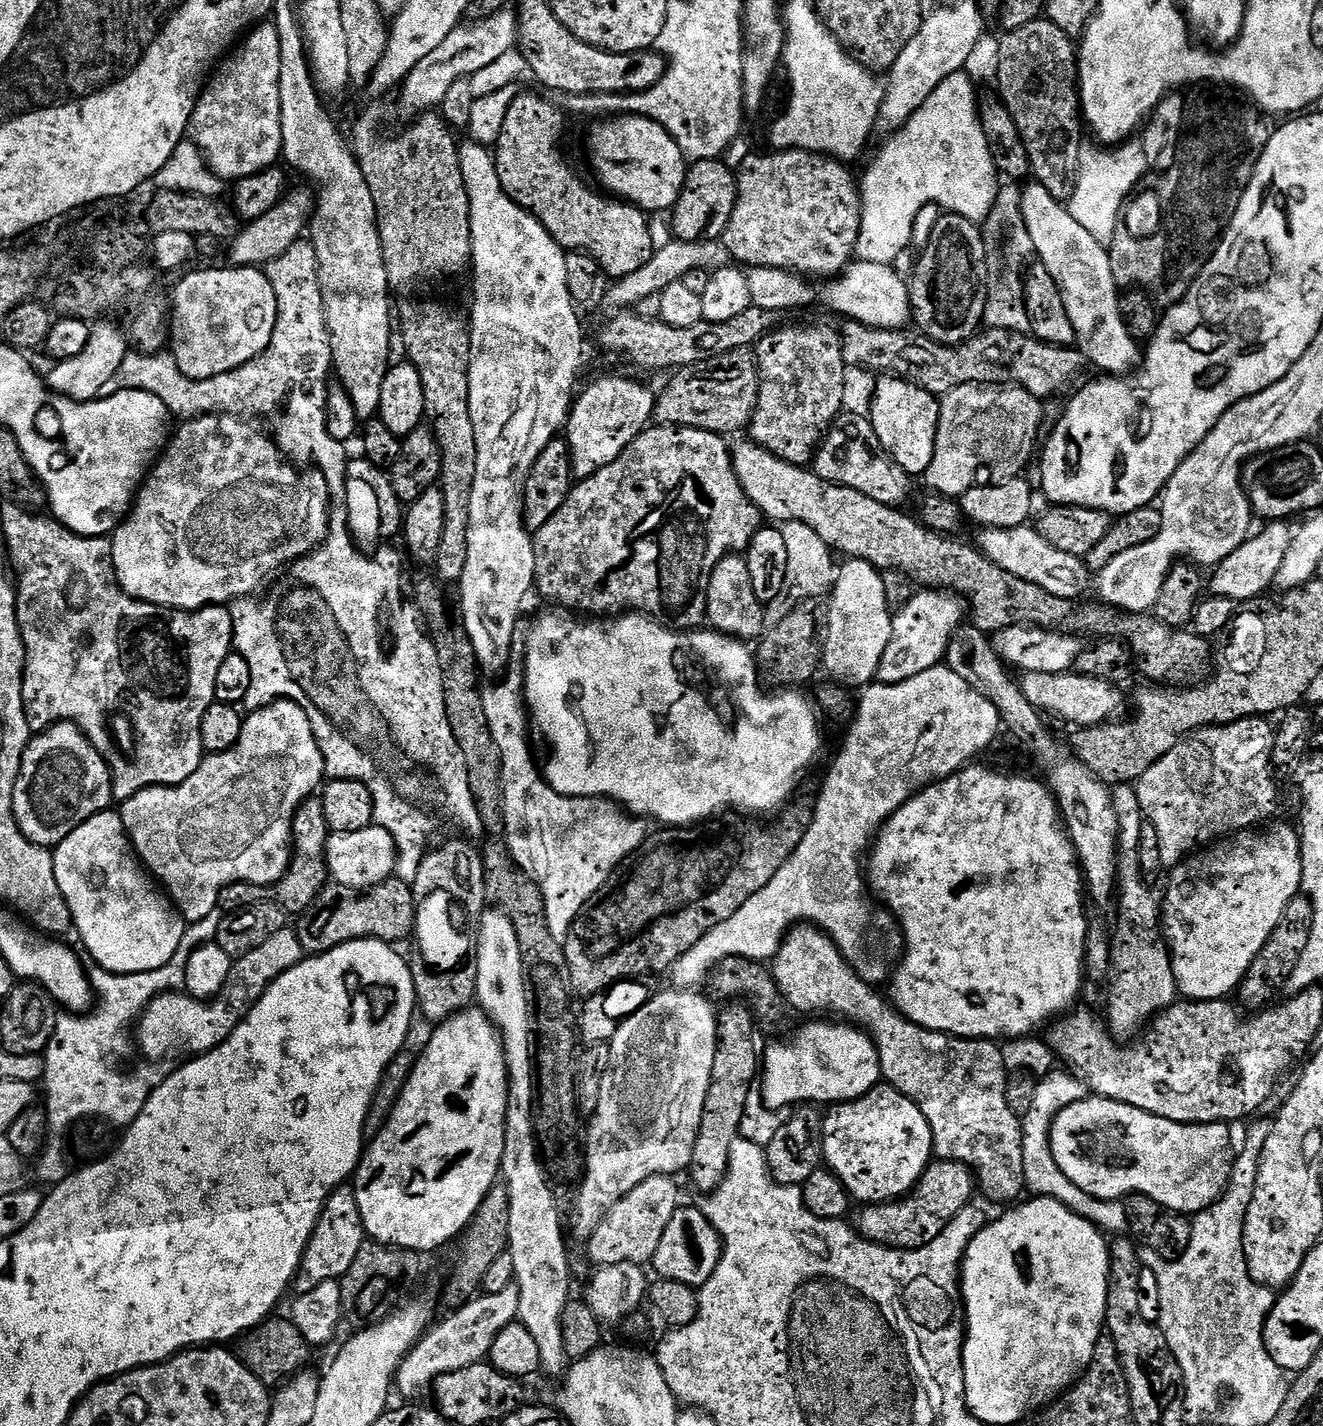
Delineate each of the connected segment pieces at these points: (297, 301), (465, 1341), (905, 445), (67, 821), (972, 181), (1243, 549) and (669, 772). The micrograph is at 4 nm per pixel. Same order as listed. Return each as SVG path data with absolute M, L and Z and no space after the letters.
M301 238L294 246L290 246L290 250L286 250L286 254L271 260L266 266L266 275L270 286L274 286L274 298L278 302L278 314L276 315L274 334L262 355L255 356L251 362L242 365L241 368L235 368L233 372L218 374L214 378L206 378L205 380L191 380L186 378L186 374L182 374L182 370L178 370L175 360L167 351L149 354L132 350L122 362L114 384L117 389L142 390L154 394L154 398L162 398L162 402L168 407L169 413L173 417L184 416L180 418L185 421L194 420L198 416L217 414L241 418L277 415L276 424L280 429L274 432L276 446L291 463L297 466L315 466L316 458L312 458L314 446L318 446L326 440L326 460L328 462L336 460L336 489L332 494L338 496L344 491L344 478L348 474L350 453L344 449L347 447L341 441L334 438L324 438L326 426L322 426L322 410L326 410L326 398L330 387L327 380L328 376L330 380L333 366L326 310L318 282L318 258L314 254L312 241L308 238Z
M511 1286L498 1294L480 1294L461 1303L453 1316L425 1332L424 1337L408 1351L408 1357L400 1363L394 1381L398 1392L404 1396L416 1396L423 1388L431 1389L442 1374L462 1370L471 1364L481 1363L491 1353L494 1338L506 1326L510 1326L520 1315L518 1298L520 1292Z
M881 375L872 392L870 419L880 444L902 466L909 477L923 477L934 458L934 446L940 421L940 400L922 386L901 380L898 376Z
M61 722L33 735L14 786L14 814L22 834L52 850L82 822L113 807L111 767L95 743L74 723Z
M967 71L950 74L937 89L922 102L922 106L880 148L872 160L864 180L859 181L860 189L860 233L854 253L855 259L866 262L895 265L896 259L908 248L916 219L927 204L937 204L945 213L953 212L978 226L991 217L996 207L998 173L990 146L986 146L986 134L980 125L978 90Z
M1271 521L1264 530L1245 539L1244 544L1213 569L1209 591L1238 604L1252 602L1267 593L1275 583L1278 570L1286 556L1293 531L1285 521Z
M552 610L556 612L544 612L536 620L536 625L528 632L528 649L522 652L524 657L524 698L528 702L528 710L531 719L549 736L550 739L556 740L560 736L560 727L568 720L568 699L576 700L580 696L580 716L584 719L584 728L588 731L588 744L592 749L589 750L588 756L572 756L569 760L563 760L562 757L556 756L548 765L543 765L542 775L547 780L548 785L558 794L563 796L603 796L605 800L613 801L620 805L621 809L627 810L633 817L636 816L653 816L657 820L657 825L660 826L696 826L701 822L711 821L716 818L719 812L728 812L733 808L733 813L744 814L740 812L772 812L775 808L783 809L785 807L784 800L788 800L796 792L796 787L804 780L804 775L812 768L812 763L820 756L820 751L824 748L824 736L820 733L820 720L816 717L818 708L811 699L808 700L803 696L803 691L800 690L772 690L776 692L768 693L760 689L762 678L758 673L758 665L754 659L753 653L750 651L749 645L743 640L735 640L732 636L723 636L721 632L715 630L677 630L667 624L660 623L659 620L654 620L650 616L643 614L620 614L615 618L581 618L579 615L573 614L568 610Z

